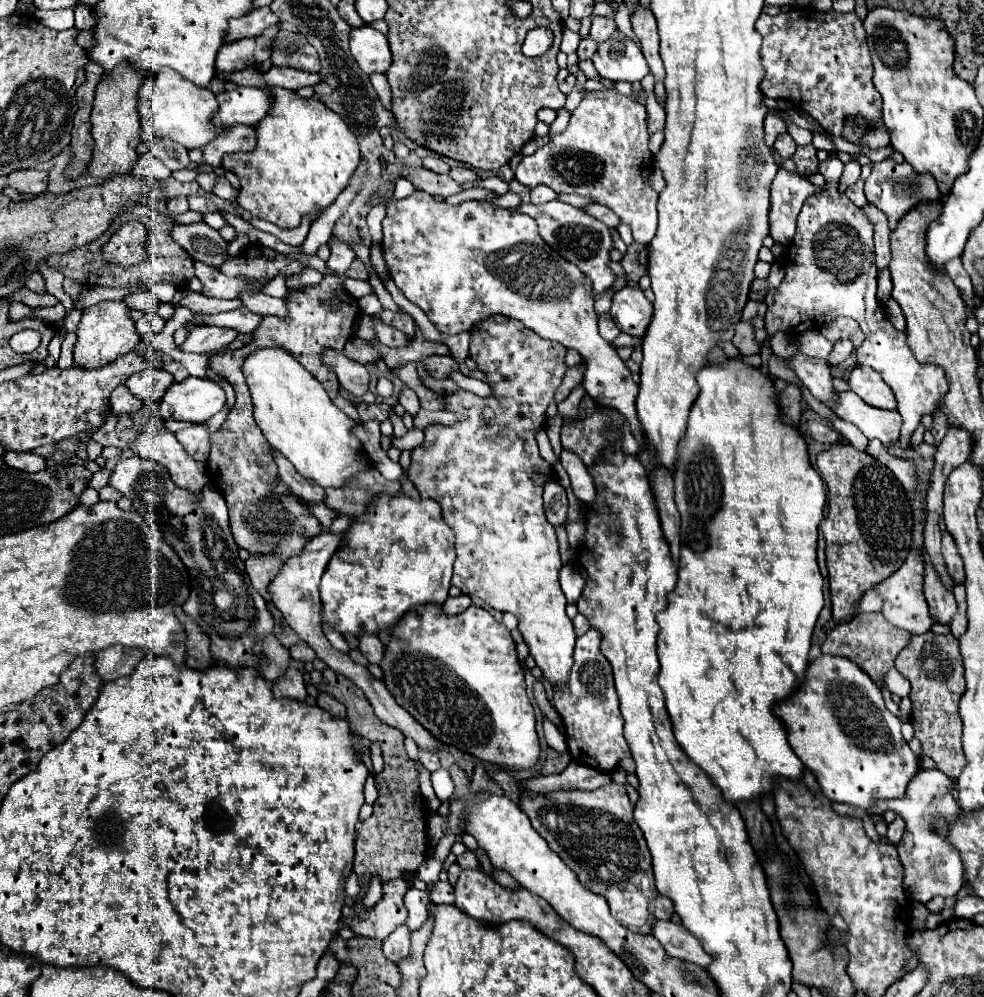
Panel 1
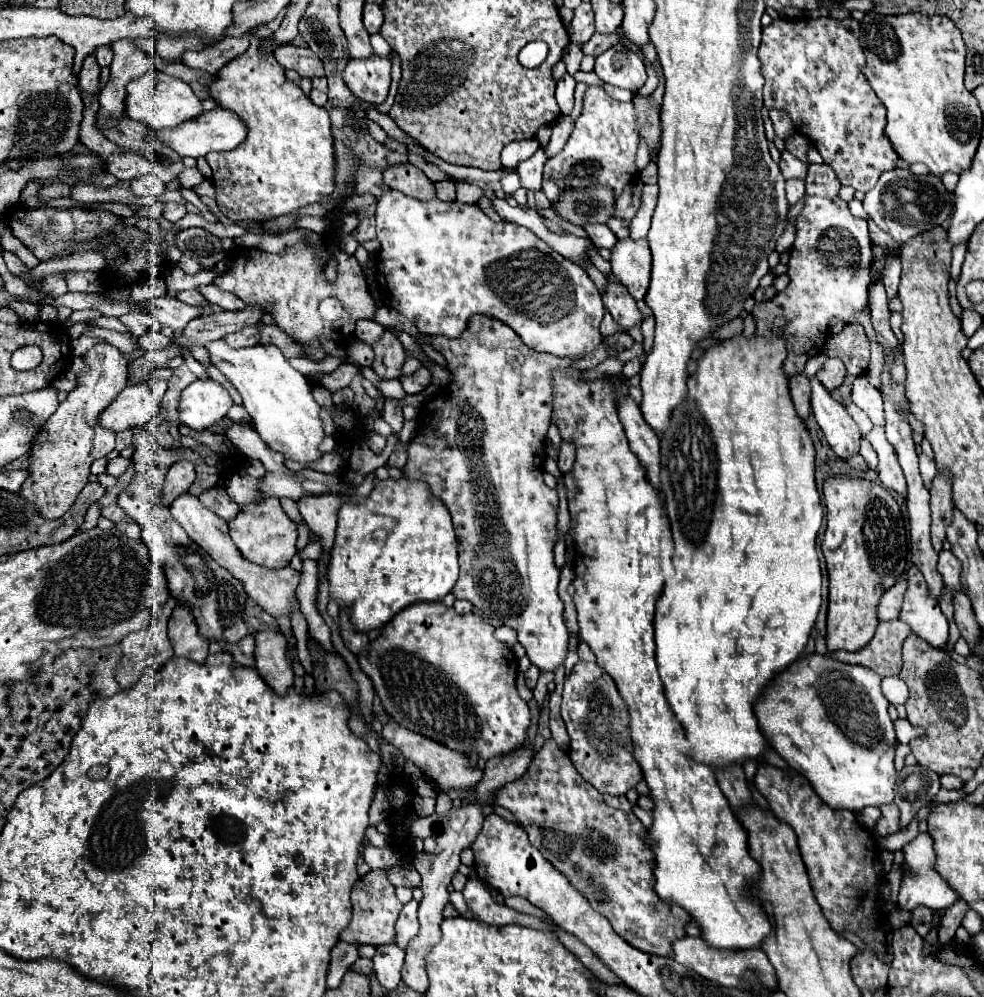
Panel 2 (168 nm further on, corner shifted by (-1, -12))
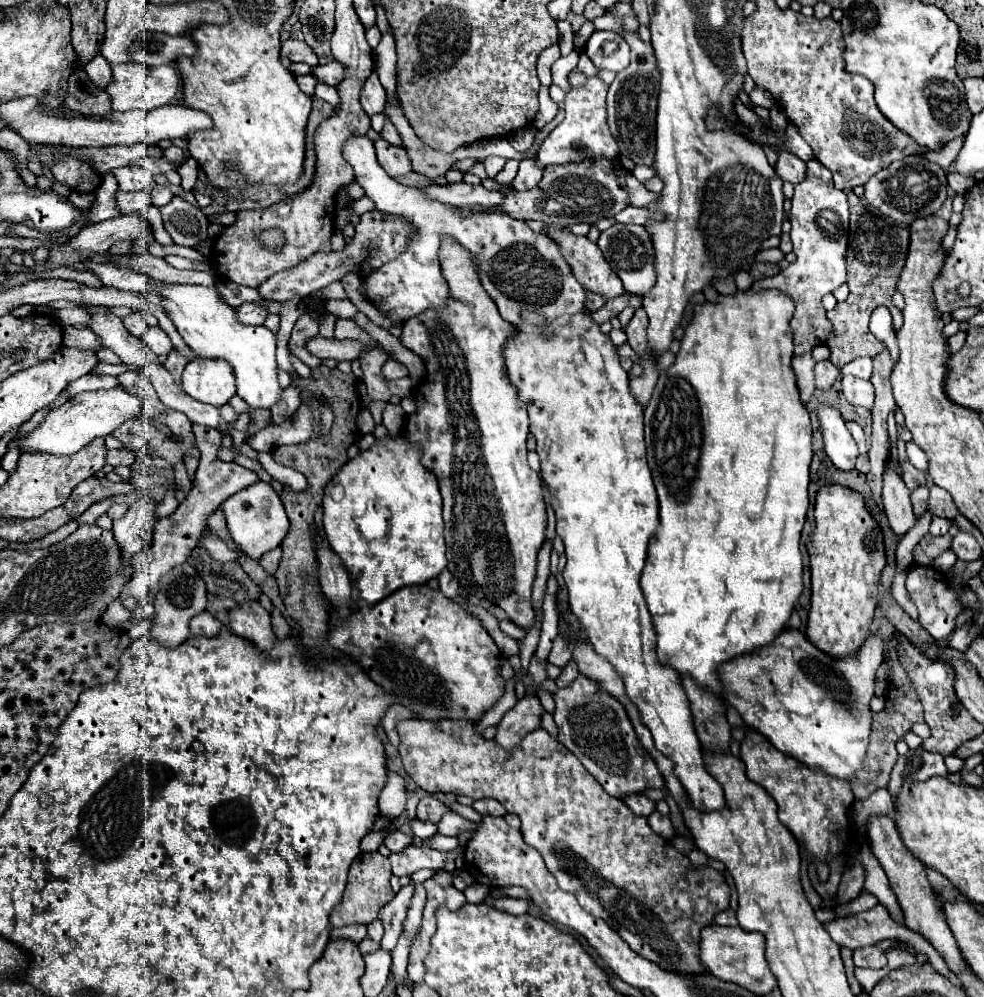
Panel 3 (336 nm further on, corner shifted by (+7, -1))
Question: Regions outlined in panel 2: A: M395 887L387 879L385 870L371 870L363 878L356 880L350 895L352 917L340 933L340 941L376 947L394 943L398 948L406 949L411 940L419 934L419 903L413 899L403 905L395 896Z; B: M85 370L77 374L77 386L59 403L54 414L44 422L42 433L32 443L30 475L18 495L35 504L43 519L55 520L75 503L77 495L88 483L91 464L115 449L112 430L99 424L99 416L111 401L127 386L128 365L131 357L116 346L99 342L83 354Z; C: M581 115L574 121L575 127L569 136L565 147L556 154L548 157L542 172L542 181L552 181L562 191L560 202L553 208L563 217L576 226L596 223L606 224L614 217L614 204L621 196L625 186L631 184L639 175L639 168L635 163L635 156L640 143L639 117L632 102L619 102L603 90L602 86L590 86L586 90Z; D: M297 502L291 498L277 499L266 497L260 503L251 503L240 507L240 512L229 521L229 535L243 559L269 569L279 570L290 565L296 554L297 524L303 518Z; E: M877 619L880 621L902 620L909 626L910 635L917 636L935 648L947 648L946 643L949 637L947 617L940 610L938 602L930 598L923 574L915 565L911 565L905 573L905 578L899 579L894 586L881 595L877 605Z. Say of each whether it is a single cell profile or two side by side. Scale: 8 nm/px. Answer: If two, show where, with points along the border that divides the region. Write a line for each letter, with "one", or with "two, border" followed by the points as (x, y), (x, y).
A: two, border (403, 905), (395, 920), (394, 943)
B: one
C: two, border (562, 191), (602, 185), (611, 189), (615, 199)
D: two, border (279, 499), (278, 502), (282, 511), (296, 525)
E: two, border (905, 578), (906, 588), (898, 618)

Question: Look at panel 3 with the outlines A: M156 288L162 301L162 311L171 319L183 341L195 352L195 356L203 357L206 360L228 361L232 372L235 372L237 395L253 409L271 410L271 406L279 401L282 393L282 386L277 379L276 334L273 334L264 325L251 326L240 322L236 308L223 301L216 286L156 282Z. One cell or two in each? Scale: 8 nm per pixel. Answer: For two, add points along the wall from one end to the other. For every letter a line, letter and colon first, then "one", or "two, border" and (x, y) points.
A: one

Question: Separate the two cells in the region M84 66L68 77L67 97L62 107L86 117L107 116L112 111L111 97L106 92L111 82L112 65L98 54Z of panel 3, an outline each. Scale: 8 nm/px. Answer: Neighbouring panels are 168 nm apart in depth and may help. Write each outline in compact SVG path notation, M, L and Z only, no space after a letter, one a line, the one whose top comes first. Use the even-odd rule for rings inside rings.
M98 54L84 66L91 82L98 86L98 89L106 90L112 77L112 65L108 64L107 59L102 54Z
M80 68L68 77L67 97L62 107L86 117L107 116L112 111L110 95L106 90L98 89L85 70Z

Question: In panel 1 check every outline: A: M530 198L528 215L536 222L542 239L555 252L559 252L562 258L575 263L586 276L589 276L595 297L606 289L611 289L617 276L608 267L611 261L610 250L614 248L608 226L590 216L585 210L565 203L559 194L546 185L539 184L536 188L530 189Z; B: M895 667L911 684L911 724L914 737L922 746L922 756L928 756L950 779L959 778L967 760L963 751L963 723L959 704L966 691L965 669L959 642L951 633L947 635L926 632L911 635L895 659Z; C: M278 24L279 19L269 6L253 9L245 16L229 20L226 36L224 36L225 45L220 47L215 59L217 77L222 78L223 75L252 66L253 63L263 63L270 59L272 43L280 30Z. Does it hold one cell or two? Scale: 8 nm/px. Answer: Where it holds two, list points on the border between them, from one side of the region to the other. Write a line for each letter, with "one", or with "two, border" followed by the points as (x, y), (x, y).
A: two, border (559, 198), (557, 197), (543, 203), (531, 203)
B: one
C: two, border (277, 24), (269, 26), (257, 35), (225, 43)

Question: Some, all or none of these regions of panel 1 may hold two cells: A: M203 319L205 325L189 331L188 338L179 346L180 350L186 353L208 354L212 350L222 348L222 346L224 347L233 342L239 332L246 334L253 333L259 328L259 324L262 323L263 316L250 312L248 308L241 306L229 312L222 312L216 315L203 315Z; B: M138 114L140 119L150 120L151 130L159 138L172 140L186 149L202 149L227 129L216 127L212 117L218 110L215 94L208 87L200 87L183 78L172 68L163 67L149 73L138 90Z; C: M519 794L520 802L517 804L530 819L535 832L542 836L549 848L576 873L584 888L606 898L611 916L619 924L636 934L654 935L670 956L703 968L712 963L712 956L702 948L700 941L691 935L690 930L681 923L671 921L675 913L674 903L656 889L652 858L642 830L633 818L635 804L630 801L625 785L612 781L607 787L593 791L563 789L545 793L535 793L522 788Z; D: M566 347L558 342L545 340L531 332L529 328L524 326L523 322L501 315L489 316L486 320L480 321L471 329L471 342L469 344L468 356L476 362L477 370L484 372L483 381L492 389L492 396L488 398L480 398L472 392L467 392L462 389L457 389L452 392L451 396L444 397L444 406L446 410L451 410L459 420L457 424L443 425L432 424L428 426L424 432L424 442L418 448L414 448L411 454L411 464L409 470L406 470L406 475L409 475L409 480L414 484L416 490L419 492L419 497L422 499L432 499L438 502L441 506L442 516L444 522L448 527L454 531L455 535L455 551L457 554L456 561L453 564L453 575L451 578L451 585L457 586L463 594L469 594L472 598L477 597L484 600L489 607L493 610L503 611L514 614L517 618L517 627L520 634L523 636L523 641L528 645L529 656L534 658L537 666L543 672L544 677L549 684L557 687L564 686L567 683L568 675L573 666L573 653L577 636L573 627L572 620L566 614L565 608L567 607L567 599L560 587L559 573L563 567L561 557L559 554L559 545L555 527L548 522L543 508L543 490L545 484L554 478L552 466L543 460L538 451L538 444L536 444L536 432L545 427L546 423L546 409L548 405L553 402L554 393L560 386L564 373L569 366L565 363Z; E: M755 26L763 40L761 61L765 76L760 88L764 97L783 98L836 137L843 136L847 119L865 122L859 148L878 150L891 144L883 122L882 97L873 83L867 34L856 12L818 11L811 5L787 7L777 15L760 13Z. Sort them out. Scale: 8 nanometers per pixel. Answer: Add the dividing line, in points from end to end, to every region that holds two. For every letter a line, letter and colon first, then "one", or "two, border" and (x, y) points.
A: two, border (205, 325), (213, 324), (221, 327), (231, 327), (238, 333)
B: one
C: two, border (670, 920), (657, 919), (653, 923), (652, 934)
D: one
E: one

